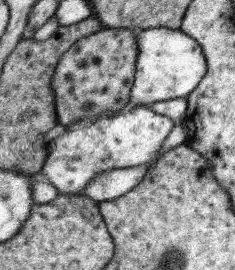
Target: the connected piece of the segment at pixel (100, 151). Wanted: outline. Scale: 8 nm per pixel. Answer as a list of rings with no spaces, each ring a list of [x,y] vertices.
[[[129,105],[114,116],[100,116],[98,120],[76,120],[64,126],[67,132],[54,138],[48,144],[48,159],[41,172],[62,195],[81,195],[84,187],[92,183],[102,171],[118,168],[132,168],[148,164],[157,158],[162,144],[170,135],[175,121],[163,114],[156,114],[150,105]]]

